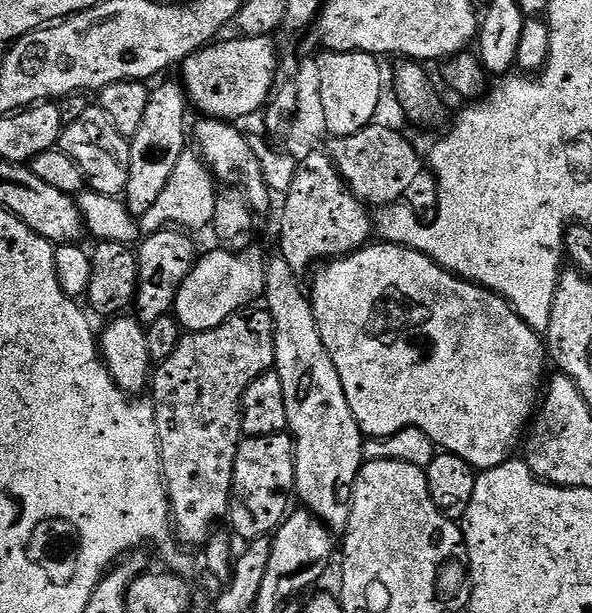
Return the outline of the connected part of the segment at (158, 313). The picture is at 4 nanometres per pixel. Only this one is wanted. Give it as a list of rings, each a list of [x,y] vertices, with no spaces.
[[[159,229],[143,239],[144,243],[137,250],[139,288],[133,304],[134,314],[140,323],[150,325],[165,318],[167,314],[172,314],[182,283],[189,277],[197,260],[195,243],[190,237],[192,236],[183,229]]]

